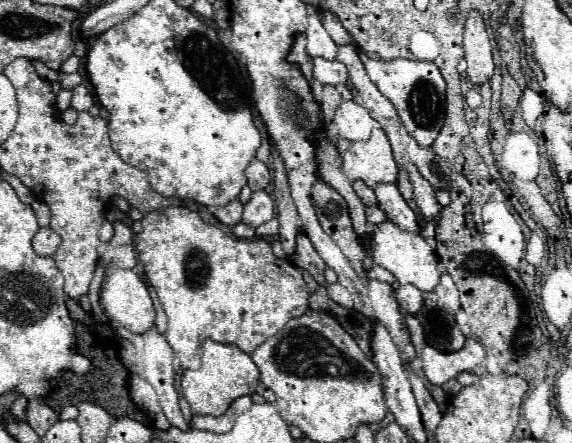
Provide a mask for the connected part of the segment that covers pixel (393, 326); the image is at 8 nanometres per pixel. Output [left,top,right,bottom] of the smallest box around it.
[368,281,416,359]

